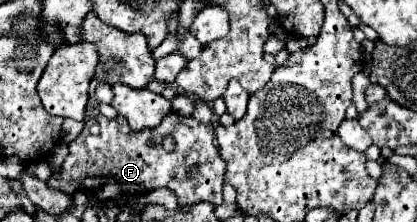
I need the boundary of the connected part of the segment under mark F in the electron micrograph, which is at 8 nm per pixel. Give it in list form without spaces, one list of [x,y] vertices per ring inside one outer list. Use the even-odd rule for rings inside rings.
[[[168,113],[162,123],[154,129],[142,129],[142,133],[134,133],[124,117],[114,117],[106,119],[104,115],[98,115],[94,119],[84,121],[82,133],[70,143],[70,153],[66,161],[60,165],[60,171],[54,173],[48,179],[50,189],[58,189],[62,193],[74,195],[76,191],[86,191],[92,193],[92,197],[100,205],[112,205],[118,199],[142,195],[160,187],[166,187],[176,193],[178,205],[188,205],[188,203],[198,203],[198,201],[208,201],[212,205],[222,205],[222,177],[226,173],[226,163],[220,159],[220,153],[214,145],[214,127],[210,123],[200,123],[194,117],[182,117],[178,113]],[[172,135],[176,147],[174,151],[166,151],[162,147],[162,139]],[[192,167],[198,167],[200,173],[196,177],[190,177],[188,171]]]

